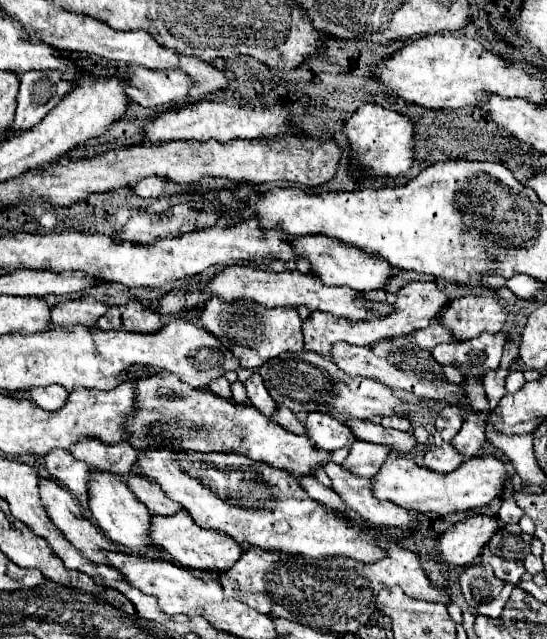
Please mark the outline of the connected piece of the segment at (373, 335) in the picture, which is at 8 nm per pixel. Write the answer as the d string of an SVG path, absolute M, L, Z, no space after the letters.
M414 282L410 286L404 286L396 294L394 312L390 312L382 318L372 316L372 320L348 320L348 318L336 318L328 312L312 312L312 316L308 320L304 320L304 348L314 350L322 356L328 356L332 344L340 342L340 340L348 342L348 344L356 344L356 346L366 346L372 342L380 342L384 338L406 336L406 334L412 334L416 330L430 326L432 320L436 318L438 310L442 310L442 306L446 306L446 304L448 304L448 298L438 288L436 282Z

